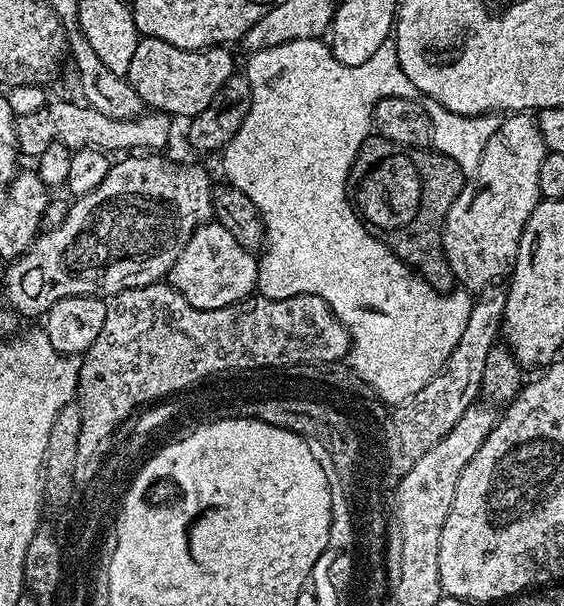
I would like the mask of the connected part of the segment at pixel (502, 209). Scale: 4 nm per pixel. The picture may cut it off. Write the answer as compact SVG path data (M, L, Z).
M513 112L502 117L499 128L487 140L482 159L479 160L478 170L466 181L459 196L455 196L455 204L451 204L451 212L447 212L443 228L445 259L454 279L464 289L480 292L508 279L513 273L513 261L517 258L519 236L531 212L535 212L538 202L542 201L539 192L539 167L543 165L546 153L543 136L537 131L537 119L529 112Z

